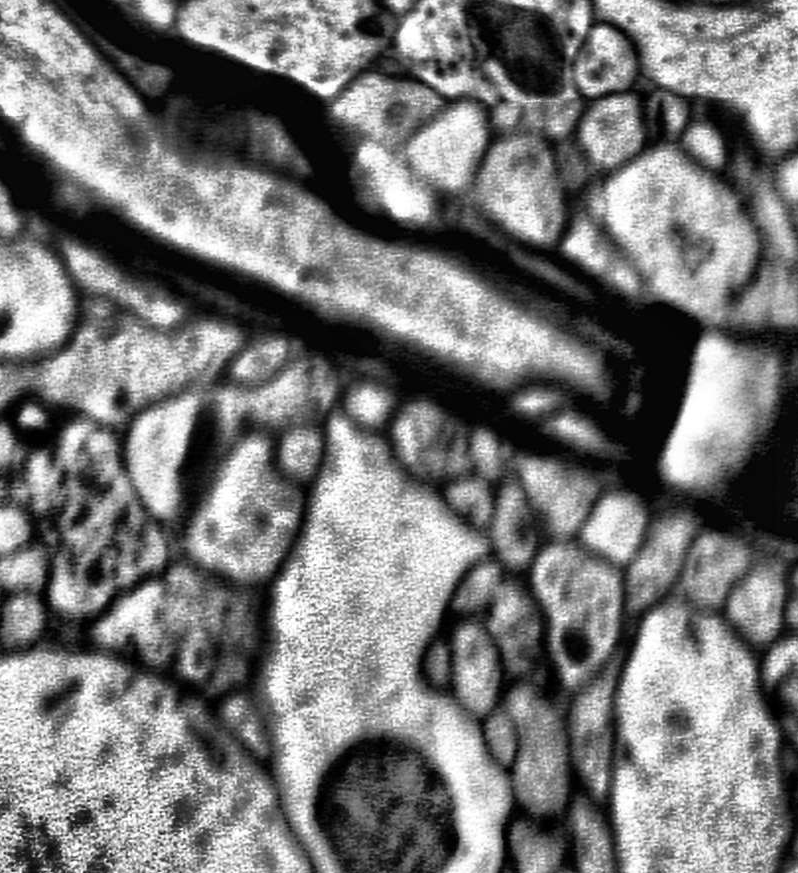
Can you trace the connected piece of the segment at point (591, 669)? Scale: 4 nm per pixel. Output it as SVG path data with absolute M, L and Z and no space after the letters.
M572 542L552 543L556 544L539 549L531 565L531 591L551 627L553 624L557 628L560 661L556 668L561 678L568 684L584 686L611 665L608 663L620 644L620 631L626 621L624 582L621 573L616 573L617 569L609 561L591 551L575 548Z

